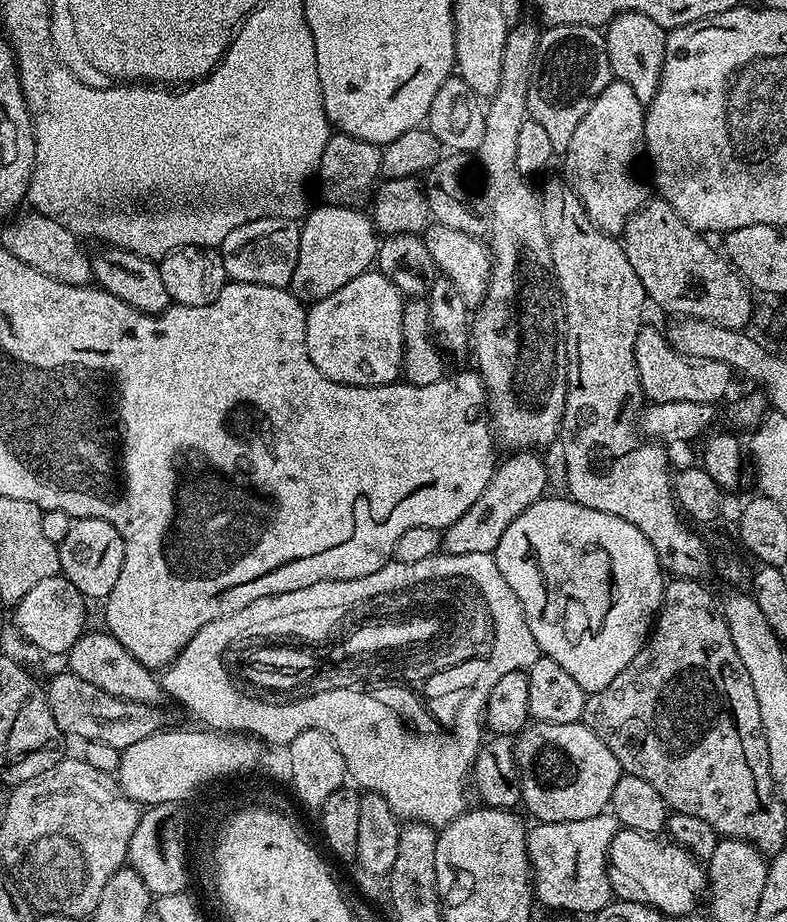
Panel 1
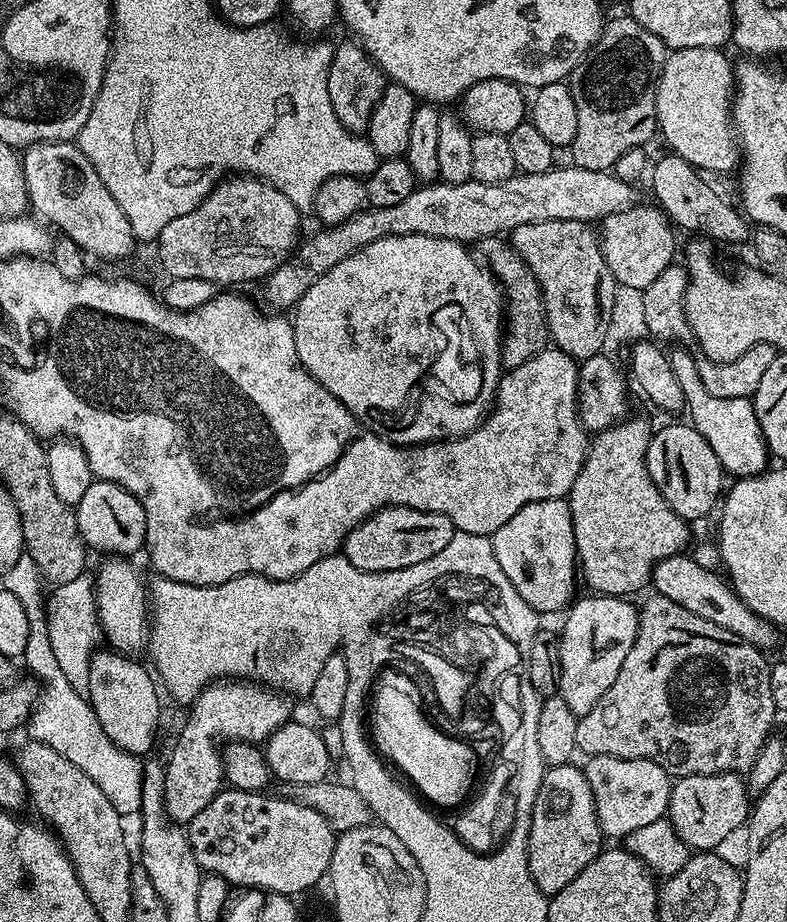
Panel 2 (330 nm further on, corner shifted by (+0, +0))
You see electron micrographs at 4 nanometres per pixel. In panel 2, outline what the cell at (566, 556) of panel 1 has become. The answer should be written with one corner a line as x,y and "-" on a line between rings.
567,499
530,502
530,506
522,506
522,510
518,510
518,514
514,514
514,518
506,522
506,526
493,532
490,539
494,546
494,558
498,558
498,566
502,566
502,574
510,578
514,590
522,594
522,598
537,614
556,612
559,608
564,610
573,603
572,587
575,586
576,580
578,584
578,557

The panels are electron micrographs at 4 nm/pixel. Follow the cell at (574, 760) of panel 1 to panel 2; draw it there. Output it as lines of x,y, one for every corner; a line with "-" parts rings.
590,756
587,757
583,769
586,782
590,782
590,790
594,794
600,831
605,837
626,838
634,834
634,830
667,817
674,780
666,770
662,770
662,766
649,760

